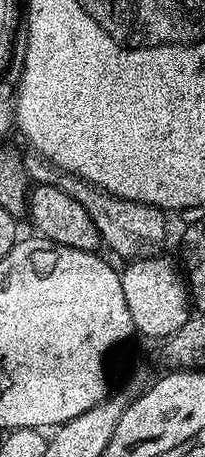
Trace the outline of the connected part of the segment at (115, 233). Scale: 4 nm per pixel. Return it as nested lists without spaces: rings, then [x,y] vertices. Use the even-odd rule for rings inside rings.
[[[41,156],[27,157],[26,175],[31,183],[40,186],[55,186],[60,192],[68,192],[72,200],[76,200],[92,216],[92,224],[96,224],[96,232],[100,232],[102,246],[110,249],[112,253],[119,254],[125,260],[148,258],[159,253],[162,241],[166,238],[167,215],[156,206],[149,206],[143,202],[124,200],[91,186],[77,174],[70,174],[67,170],[60,170],[50,165]]]

